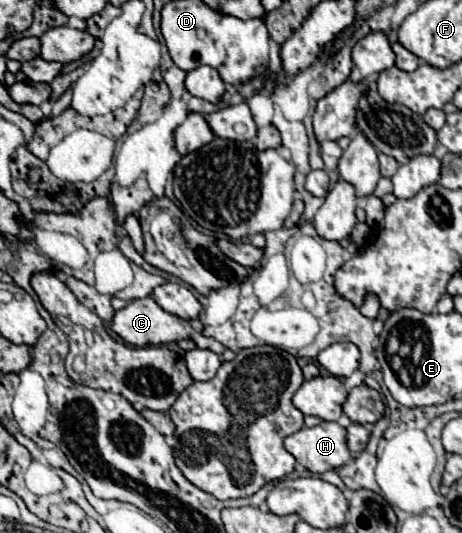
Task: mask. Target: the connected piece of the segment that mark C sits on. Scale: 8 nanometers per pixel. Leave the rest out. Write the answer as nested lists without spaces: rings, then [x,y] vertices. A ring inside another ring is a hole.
[[[146,296],[146,298],[138,298],[138,300],[130,300],[126,308],[118,310],[114,320],[112,320],[112,330],[122,338],[126,340],[128,344],[134,344],[134,346],[146,346],[146,344],[170,344],[170,342],[180,342],[180,340],[194,340],[198,348],[210,349],[212,352],[222,356],[224,352],[224,346],[216,340],[208,340],[203,334],[194,332],[194,328],[190,326],[188,320],[184,318],[178,318],[166,310],[162,310],[152,296]]]

